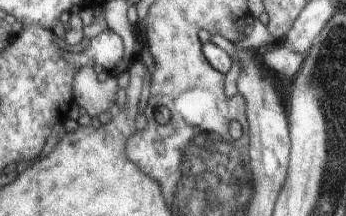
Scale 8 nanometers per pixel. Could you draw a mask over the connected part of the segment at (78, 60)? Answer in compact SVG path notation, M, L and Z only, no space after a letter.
M108 29L90 41L92 45L86 53L66 53L68 59L76 63L76 67L92 67L98 63L112 75L130 65L126 39L118 31Z

